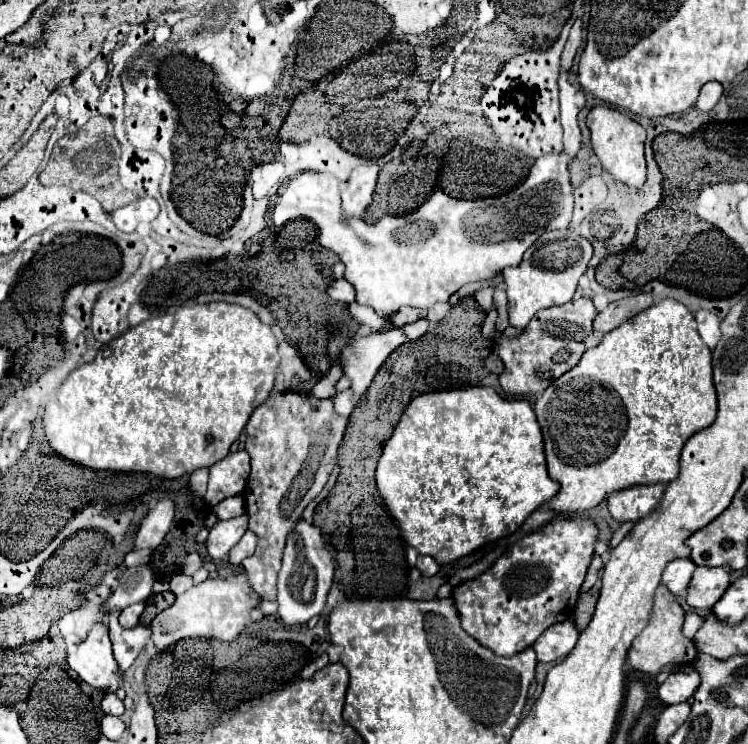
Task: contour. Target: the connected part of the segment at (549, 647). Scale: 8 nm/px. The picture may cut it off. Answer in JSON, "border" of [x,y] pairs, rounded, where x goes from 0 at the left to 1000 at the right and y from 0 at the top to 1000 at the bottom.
{"border":[[[765,832],[754,837],[743,837],[727,848],[727,853],[711,867],[719,888],[738,891],[754,886],[773,862],[773,845]]]}

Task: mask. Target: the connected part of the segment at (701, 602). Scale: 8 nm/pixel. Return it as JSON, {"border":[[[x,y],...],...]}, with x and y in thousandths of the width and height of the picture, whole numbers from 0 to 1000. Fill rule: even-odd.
{"border":[[[930,762],[917,810],[928,819],[952,819],[976,789],[976,767],[968,762]]]}

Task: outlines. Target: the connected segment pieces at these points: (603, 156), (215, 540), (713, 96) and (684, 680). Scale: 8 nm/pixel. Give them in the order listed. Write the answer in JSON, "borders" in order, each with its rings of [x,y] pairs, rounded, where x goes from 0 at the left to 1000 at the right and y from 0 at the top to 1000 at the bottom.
{"borders":[[[[797,141],[786,152],[786,173],[791,181],[791,198],[794,206],[805,222],[807,230],[813,230],[821,241],[829,246],[856,254],[864,243],[864,214],[861,214],[861,187],[864,176],[853,163],[848,163],[842,155],[832,155],[826,147],[818,147],[813,141]]],[[[321,692],[321,695],[305,698],[305,700],[291,700],[281,711],[281,719],[278,719],[278,727],[275,727],[278,746],[286,754],[302,749],[305,741],[324,724],[329,711],[332,711],[332,692]]],[[[947,109],[947,114],[939,114],[939,120],[936,120],[930,144],[936,149],[949,149],[960,138],[963,128],[965,128],[965,114],[960,109]]],[[[930,902],[922,905],[922,907],[917,907],[917,905],[898,905],[882,921],[880,934],[882,934],[885,945],[904,948],[904,945],[920,942],[928,934],[928,929],[933,926],[933,921],[936,921],[936,910],[933,910]]]]}

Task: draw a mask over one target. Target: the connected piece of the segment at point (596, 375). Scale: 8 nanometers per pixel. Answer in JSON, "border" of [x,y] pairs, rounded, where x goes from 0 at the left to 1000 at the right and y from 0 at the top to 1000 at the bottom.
{"border":[[[885,402],[882,407],[856,418],[850,426],[834,431],[821,445],[810,448],[807,456],[802,458],[802,464],[786,469],[767,496],[762,496],[749,509],[743,509],[725,528],[725,534],[717,539],[714,555],[717,555],[717,563],[722,569],[722,577],[725,577],[725,585],[727,585],[727,606],[730,606],[733,636],[735,636],[735,641],[741,647],[749,649],[749,660],[730,676],[730,681],[735,687],[746,690],[746,695],[773,695],[773,692],[799,681],[816,663],[834,660],[834,657],[848,655],[848,652],[896,649],[909,636],[909,620],[906,617],[909,617],[909,606],[917,598],[917,593],[928,582],[949,574],[955,569],[955,563],[957,563],[957,555],[960,555],[960,534],[957,534],[955,515],[952,515],[952,472],[941,464],[941,458],[936,458],[928,421],[917,410],[904,405],[904,402]]]}

